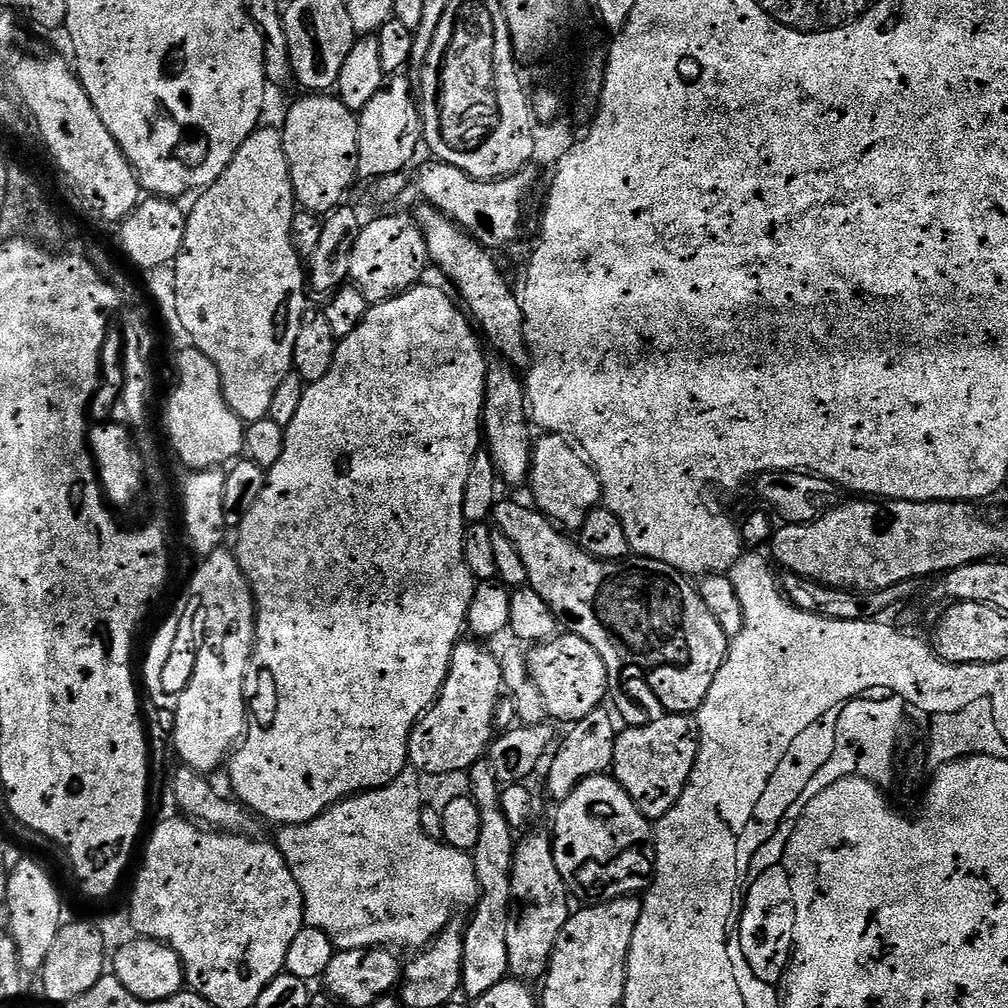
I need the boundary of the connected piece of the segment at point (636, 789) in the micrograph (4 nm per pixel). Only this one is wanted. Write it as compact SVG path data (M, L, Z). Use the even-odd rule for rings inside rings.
M664 714L661 717L661 720L652 720L649 724L641 722L625 727L617 735L610 769L611 775L624 787L626 794L630 794L634 806L638 806L649 822L661 820L675 806L678 798L682 798L682 790L687 786L690 774L698 767L696 759L700 753L700 722L695 715Z

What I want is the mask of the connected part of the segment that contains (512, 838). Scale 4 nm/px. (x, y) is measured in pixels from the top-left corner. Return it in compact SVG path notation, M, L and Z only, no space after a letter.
M482 759L473 764L469 769L471 780L471 796L476 805L479 806L479 813L482 814L481 837L478 838L478 845L473 848L472 857L475 862L475 876L478 878L480 895L477 897L475 905L475 914L468 928L464 930L463 944L463 982L461 989L463 995L469 997L469 1001L475 1002L478 997L493 989L498 982L507 979L509 975L509 934L514 918L514 901L512 899L512 872L513 872L513 854L515 852L516 834L500 810L501 787L497 776L494 774L493 766Z

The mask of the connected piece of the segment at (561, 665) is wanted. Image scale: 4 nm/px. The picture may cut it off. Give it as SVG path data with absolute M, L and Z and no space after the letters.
M575 634L557 635L551 640L537 643L527 653L528 672L545 699L545 710L553 721L575 722L601 707L609 695L606 662L582 637Z

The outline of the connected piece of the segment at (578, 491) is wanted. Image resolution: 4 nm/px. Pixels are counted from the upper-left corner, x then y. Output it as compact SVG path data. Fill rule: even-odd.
M544 434L541 437L535 441L531 458L530 483L535 507L557 525L579 530L591 510L601 503L600 476L567 436Z

